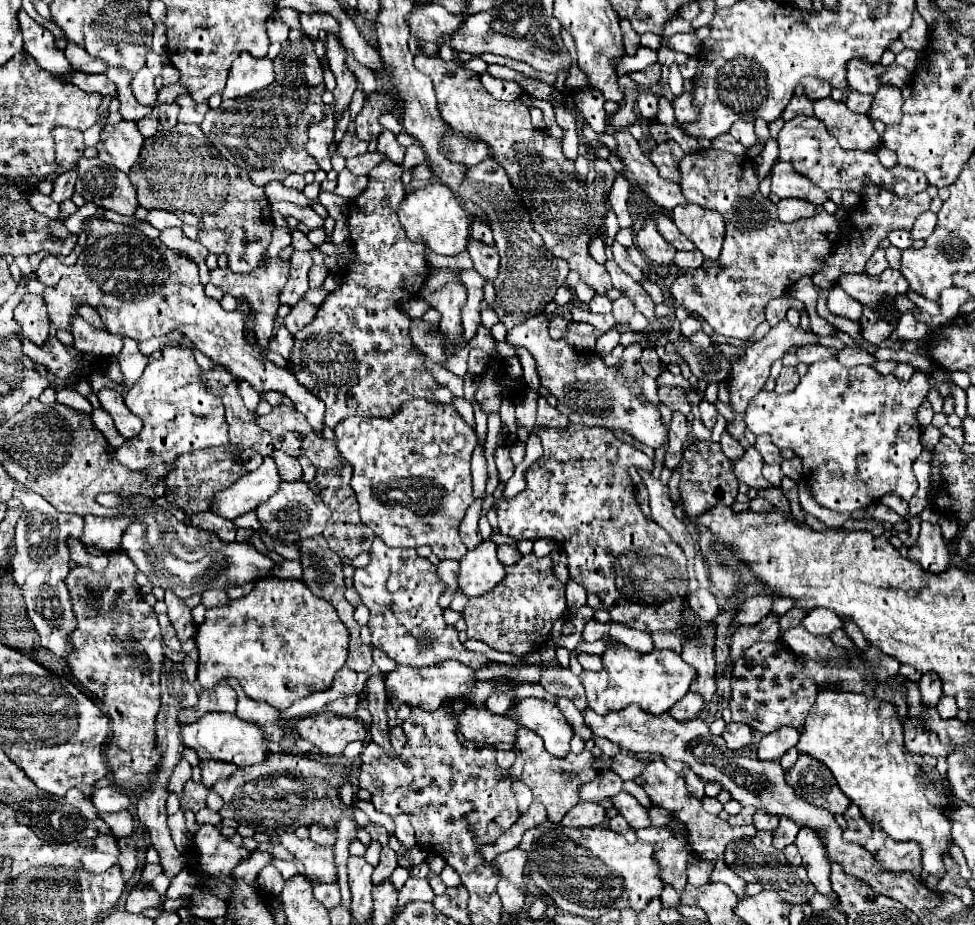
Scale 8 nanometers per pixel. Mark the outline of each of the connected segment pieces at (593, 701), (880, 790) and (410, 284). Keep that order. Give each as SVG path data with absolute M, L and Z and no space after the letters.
M603 638L603 640L613 642L613 646L601 654L603 670L599 672L583 670L579 674L581 684L587 690L589 708L593 712L603 716L611 710L621 710L623 706L635 702L649 714L663 714L687 694L689 684L695 676L695 668L683 662L679 654L671 650L655 650L651 654L643 654L625 646L623 642L617 642L615 638Z
M819 690L815 704L811 706L809 716L805 718L805 726L801 732L801 740L797 744L801 754L807 754L821 764L825 764L835 776L841 792L859 806L863 818L869 824L879 826L893 840L915 840L923 848L923 872L921 878L935 876L943 878L943 854L949 852L951 842L951 822L943 816L943 808L949 802L943 802L945 790L935 786L935 780L923 778L917 772L911 772L911 754L903 748L903 726L897 722L897 710L891 702L883 702L873 696L853 694L853 692L833 692Z
M385 158L371 170L369 184L349 204L347 218L351 244L361 266L347 266L343 269L348 271L341 273L344 278L341 288L337 292L331 292L319 306L315 320L293 336L295 344L287 368L301 386L305 386L311 394L325 402L327 414L323 424L331 430L335 430L337 424L341 424L349 416L387 416L411 398L433 400L433 388L439 386L425 370L423 362L419 360L417 348L407 336L411 318L399 308L401 300L413 298L419 292L429 274L423 246L411 246L411 242L407 242L407 236L403 234L403 228L399 226L399 218L395 214L395 210L399 210L399 202L405 198L405 188L399 180L401 174L401 166L393 164L389 158Z

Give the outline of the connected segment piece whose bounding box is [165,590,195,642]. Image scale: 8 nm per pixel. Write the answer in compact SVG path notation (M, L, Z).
M165 590L165 604L167 604L167 616L175 628L179 642L193 638L195 630L193 630L193 622L191 622L191 610L183 604L183 600L177 598L171 590Z

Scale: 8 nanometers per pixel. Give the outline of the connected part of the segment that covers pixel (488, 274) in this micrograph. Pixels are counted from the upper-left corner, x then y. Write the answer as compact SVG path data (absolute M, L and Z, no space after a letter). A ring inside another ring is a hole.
M475 238L467 240L467 252L471 254L471 260L475 264L475 270L487 278L487 280L495 280L497 278L497 270L499 270L499 254L493 246L479 242Z

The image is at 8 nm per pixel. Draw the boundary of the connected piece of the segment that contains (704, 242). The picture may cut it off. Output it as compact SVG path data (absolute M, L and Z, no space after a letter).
M697 204L677 206L673 210L673 222L705 258L719 258L725 238L725 220L717 210L707 210Z

